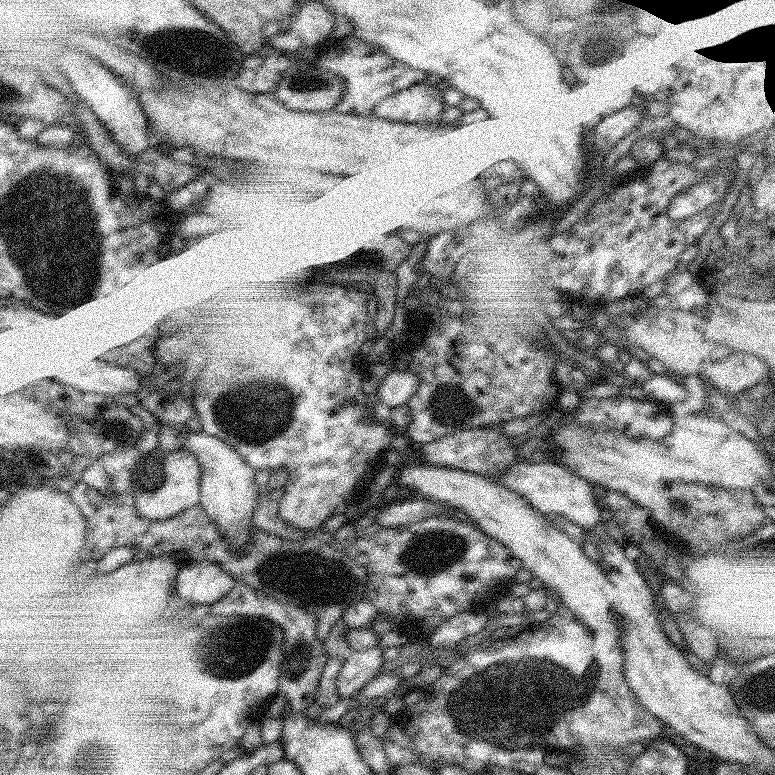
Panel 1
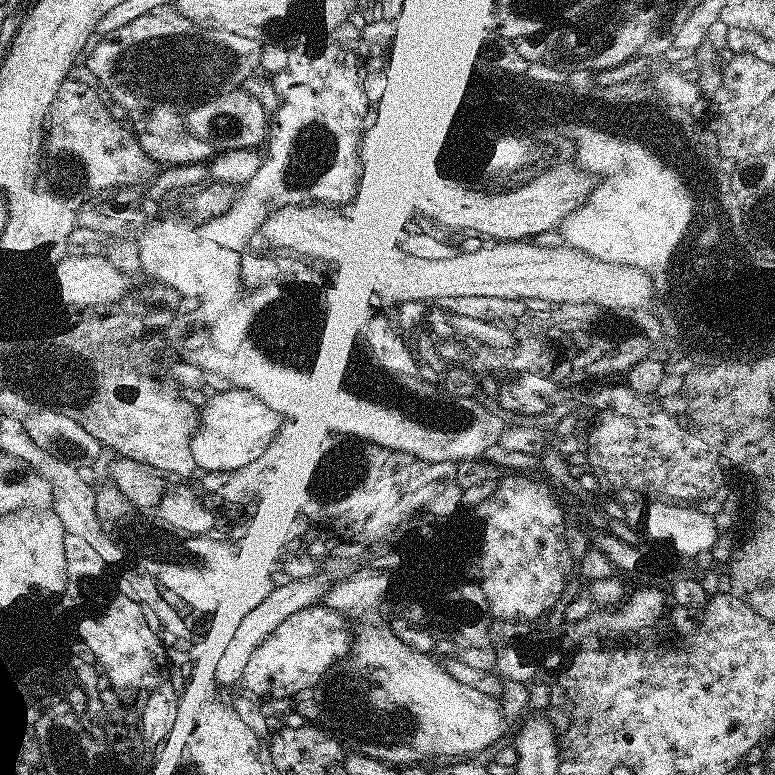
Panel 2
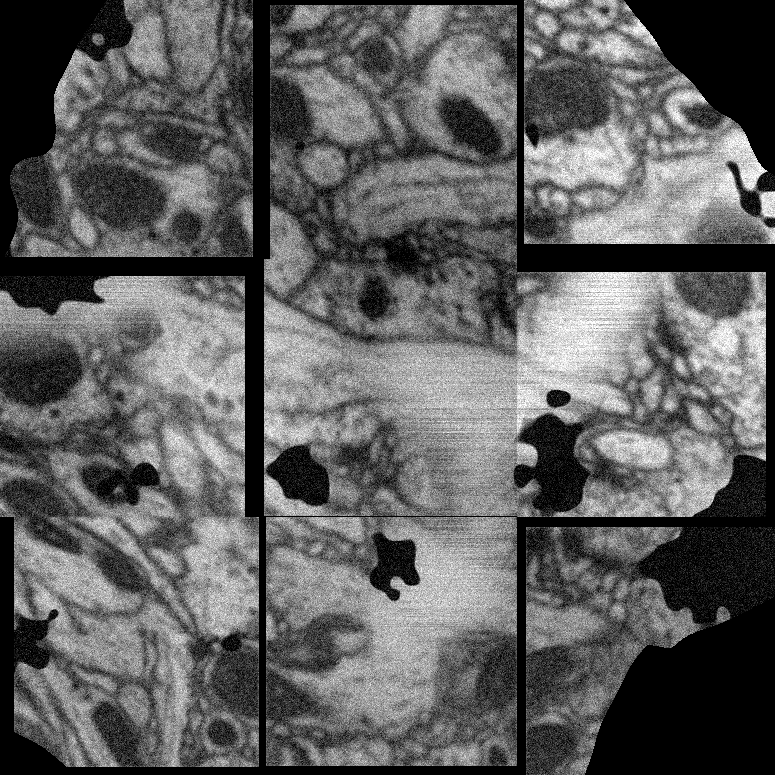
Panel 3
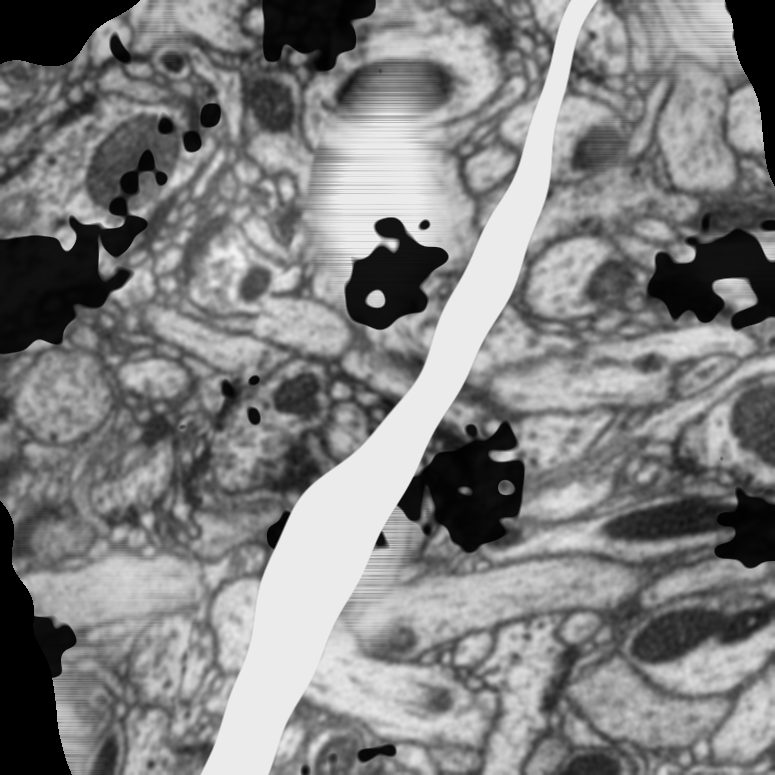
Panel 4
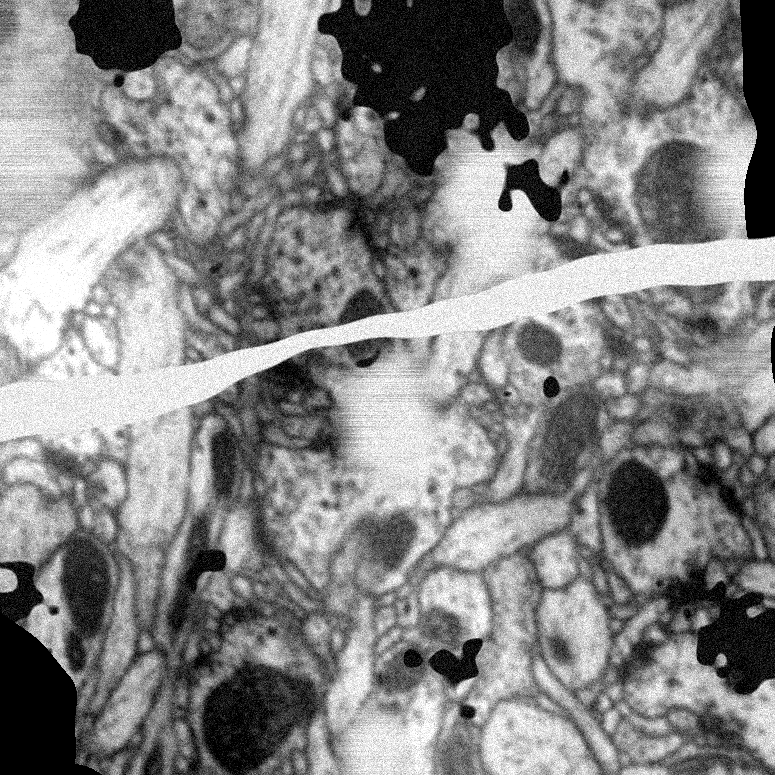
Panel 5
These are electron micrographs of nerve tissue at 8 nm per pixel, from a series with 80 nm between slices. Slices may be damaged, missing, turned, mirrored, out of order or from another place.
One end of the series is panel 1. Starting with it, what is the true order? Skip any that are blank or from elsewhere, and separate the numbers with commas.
1, 5, 4, 3, 2

